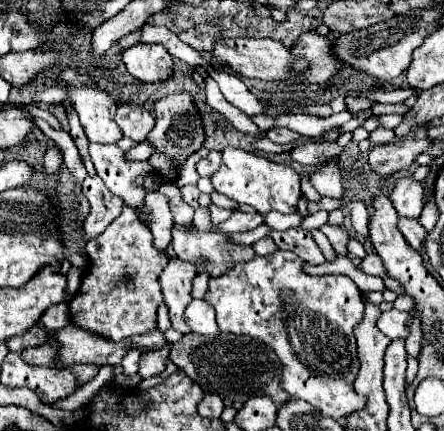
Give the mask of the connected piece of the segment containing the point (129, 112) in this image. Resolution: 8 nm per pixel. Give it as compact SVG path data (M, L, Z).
M119 103L115 121L121 127L123 135L133 139L135 143L145 141L155 125L155 117L137 103Z

